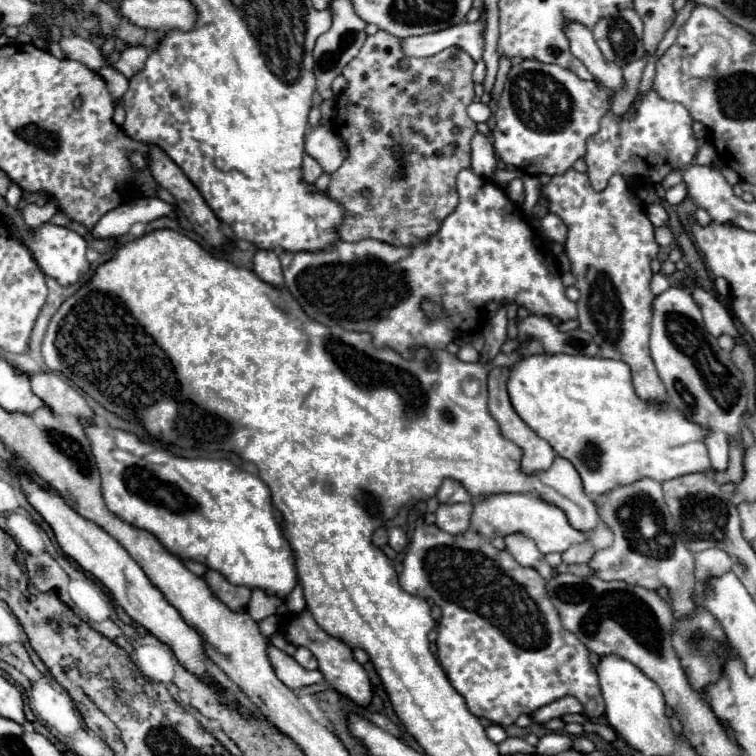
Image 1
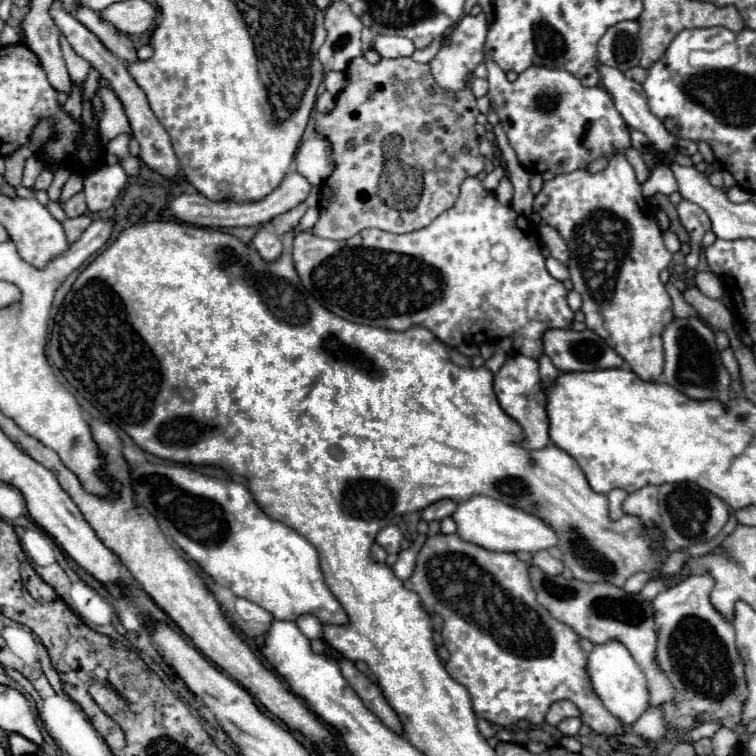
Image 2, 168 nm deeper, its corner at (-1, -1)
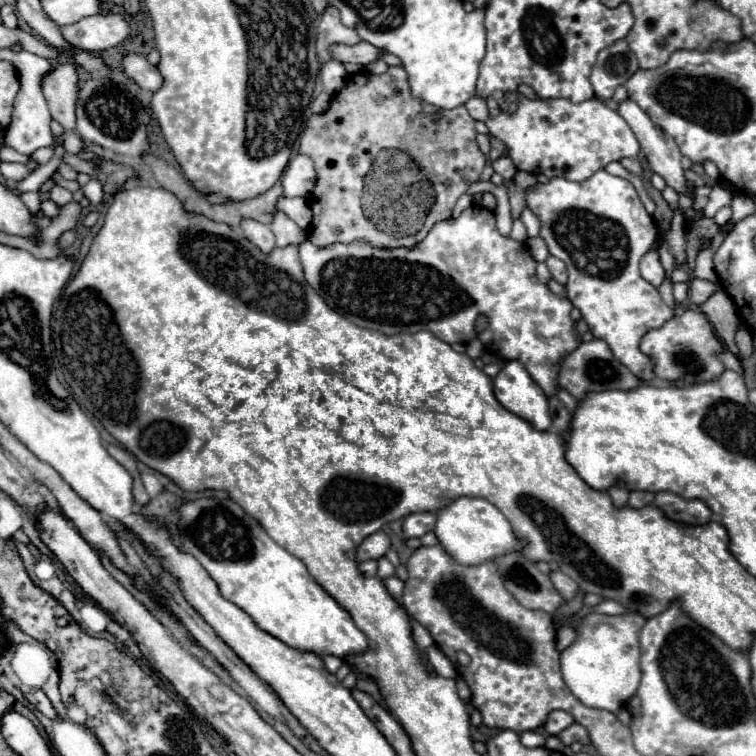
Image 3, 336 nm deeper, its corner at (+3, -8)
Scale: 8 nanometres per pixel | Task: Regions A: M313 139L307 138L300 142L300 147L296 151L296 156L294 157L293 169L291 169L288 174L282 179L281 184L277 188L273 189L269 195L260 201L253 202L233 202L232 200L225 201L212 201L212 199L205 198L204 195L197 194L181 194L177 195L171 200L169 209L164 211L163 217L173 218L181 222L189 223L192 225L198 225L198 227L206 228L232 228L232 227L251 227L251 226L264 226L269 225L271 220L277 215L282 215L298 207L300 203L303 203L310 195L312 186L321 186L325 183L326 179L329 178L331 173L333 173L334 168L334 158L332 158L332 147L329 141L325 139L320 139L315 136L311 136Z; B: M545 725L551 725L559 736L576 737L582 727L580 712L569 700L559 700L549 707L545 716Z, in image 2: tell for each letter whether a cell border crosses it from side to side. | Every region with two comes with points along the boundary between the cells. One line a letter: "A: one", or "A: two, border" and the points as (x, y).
A: two, border (293, 169), (302, 174), (312, 185)
B: two, border (579, 718), (563, 718), (553, 727)

